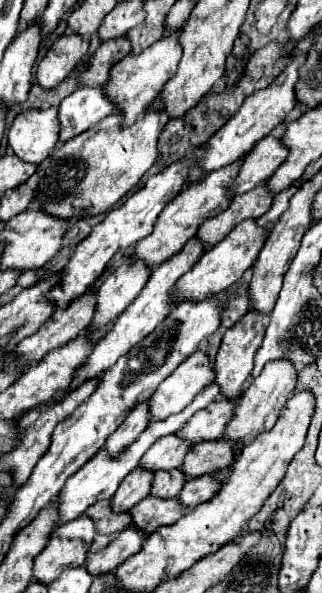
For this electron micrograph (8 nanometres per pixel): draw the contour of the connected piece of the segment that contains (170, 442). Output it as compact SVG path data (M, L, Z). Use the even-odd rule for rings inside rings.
M165 435L161 439L155 441L155 445L149 449L149 453L145 453L145 459L141 459L139 467L147 467L153 471L159 469L175 469L183 465L183 459L187 455L187 451L193 447L191 441L179 437L179 435Z

